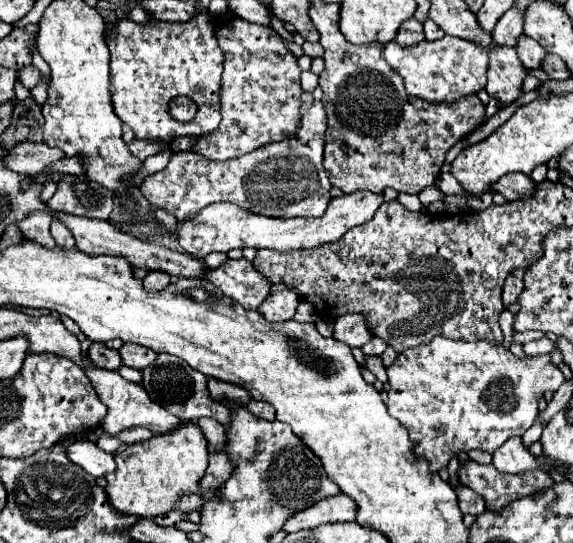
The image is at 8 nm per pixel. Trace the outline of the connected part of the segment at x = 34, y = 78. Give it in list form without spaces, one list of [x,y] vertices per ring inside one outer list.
[[[28,65],[28,67],[24,67],[24,69],[20,69],[20,83],[26,87],[26,89],[34,89],[40,81],[42,81],[42,75],[40,75],[40,71],[36,69],[36,67],[32,67],[32,65]]]

